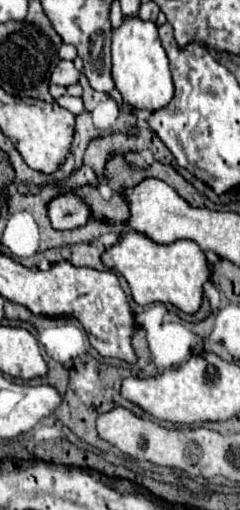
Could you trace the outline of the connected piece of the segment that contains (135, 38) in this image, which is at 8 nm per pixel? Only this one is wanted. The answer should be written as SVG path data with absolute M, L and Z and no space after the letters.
M125 17L119 29L113 29L113 67L111 77L115 89L121 93L123 103L131 107L131 113L137 111L157 111L169 105L173 99L173 81L169 71L169 59L159 41L157 25L151 21L139 21L137 17Z

